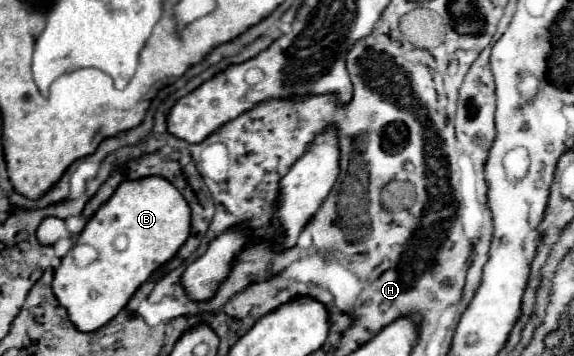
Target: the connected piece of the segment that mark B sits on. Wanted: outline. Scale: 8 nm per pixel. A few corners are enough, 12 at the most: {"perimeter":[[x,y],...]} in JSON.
{"perimeter":[[161,176],[121,182],[61,258],[53,292],[95,332],[185,244],[191,210]]}

